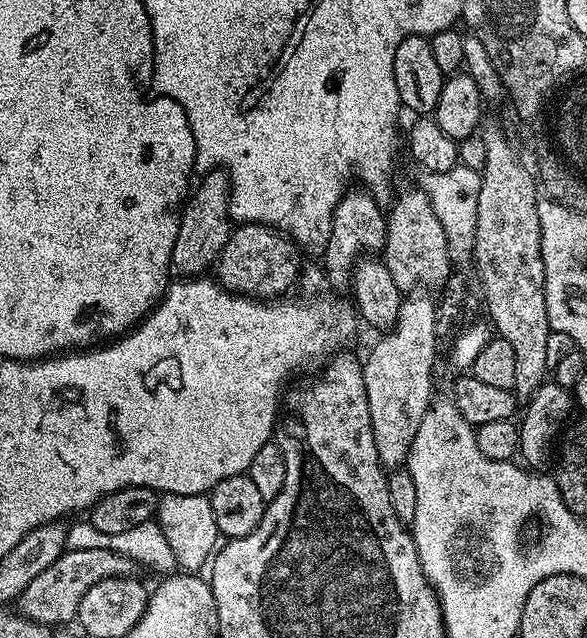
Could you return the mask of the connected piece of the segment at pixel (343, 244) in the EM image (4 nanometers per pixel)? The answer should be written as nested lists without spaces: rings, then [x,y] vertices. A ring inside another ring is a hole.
[[[347,191],[342,194],[340,203],[332,215],[330,238],[326,241],[326,277],[330,280],[331,290],[342,291],[351,284],[352,270],[355,261],[367,256],[377,254],[386,245],[386,213],[378,206],[378,201],[373,192],[353,193]]]

